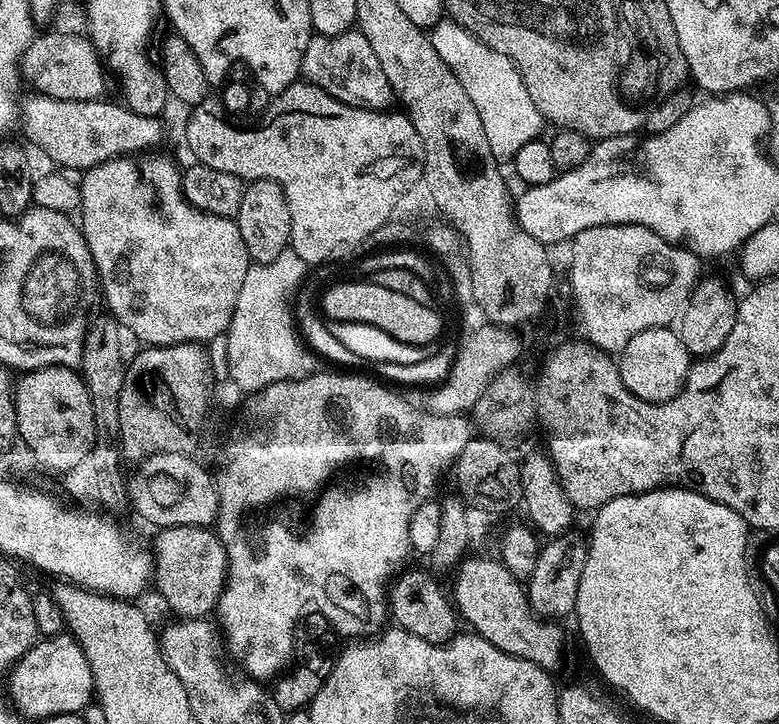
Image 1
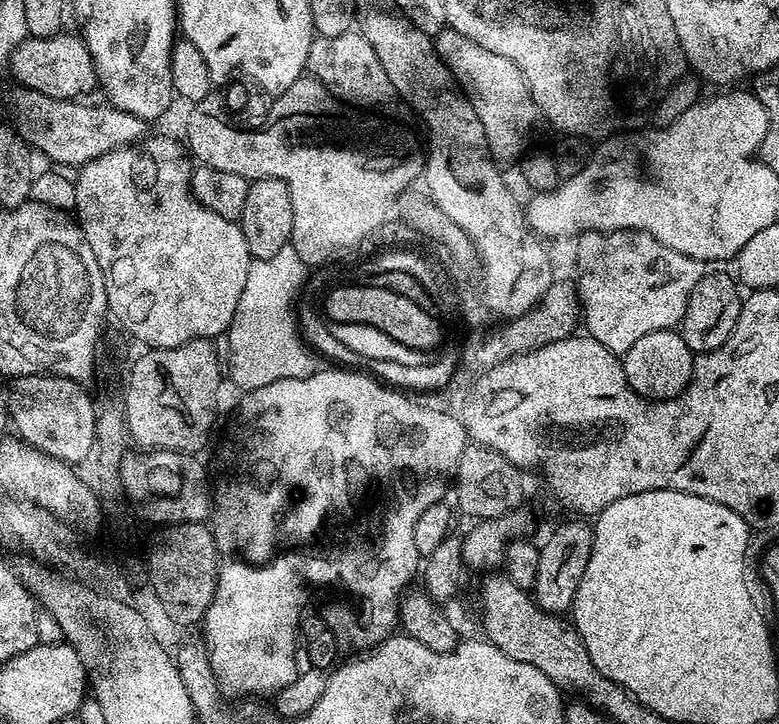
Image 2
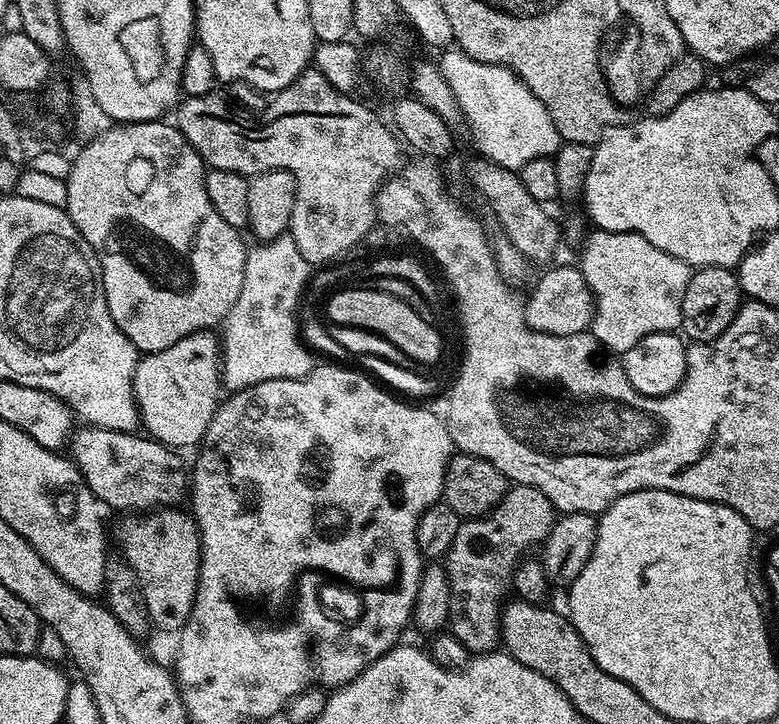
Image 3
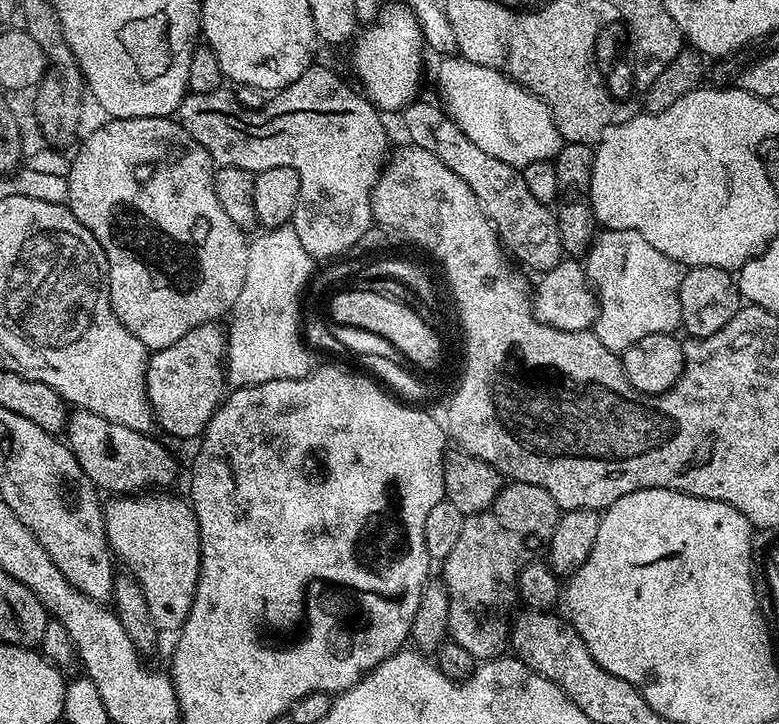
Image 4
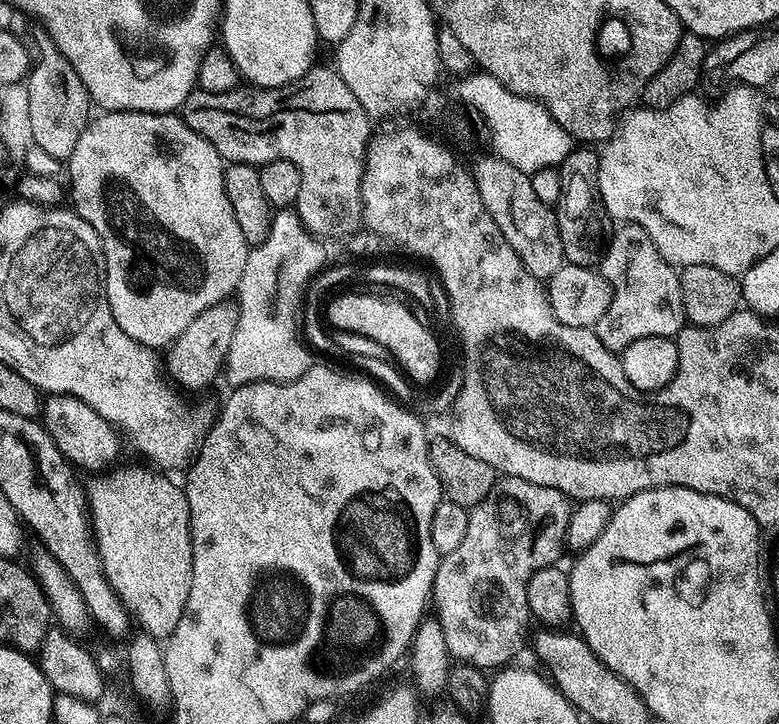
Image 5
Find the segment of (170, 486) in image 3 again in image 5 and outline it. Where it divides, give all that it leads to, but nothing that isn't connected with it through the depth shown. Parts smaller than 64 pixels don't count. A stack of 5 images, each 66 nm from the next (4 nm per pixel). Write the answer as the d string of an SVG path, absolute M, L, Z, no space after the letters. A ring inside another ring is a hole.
M52 394L47 397L42 414L42 423L52 435L52 441L77 469L85 468L88 472L96 472L92 474L100 474L113 467L111 464L115 462L116 455L120 452L121 433L113 428L110 422L106 422L102 414L86 406L86 402L73 396Z

